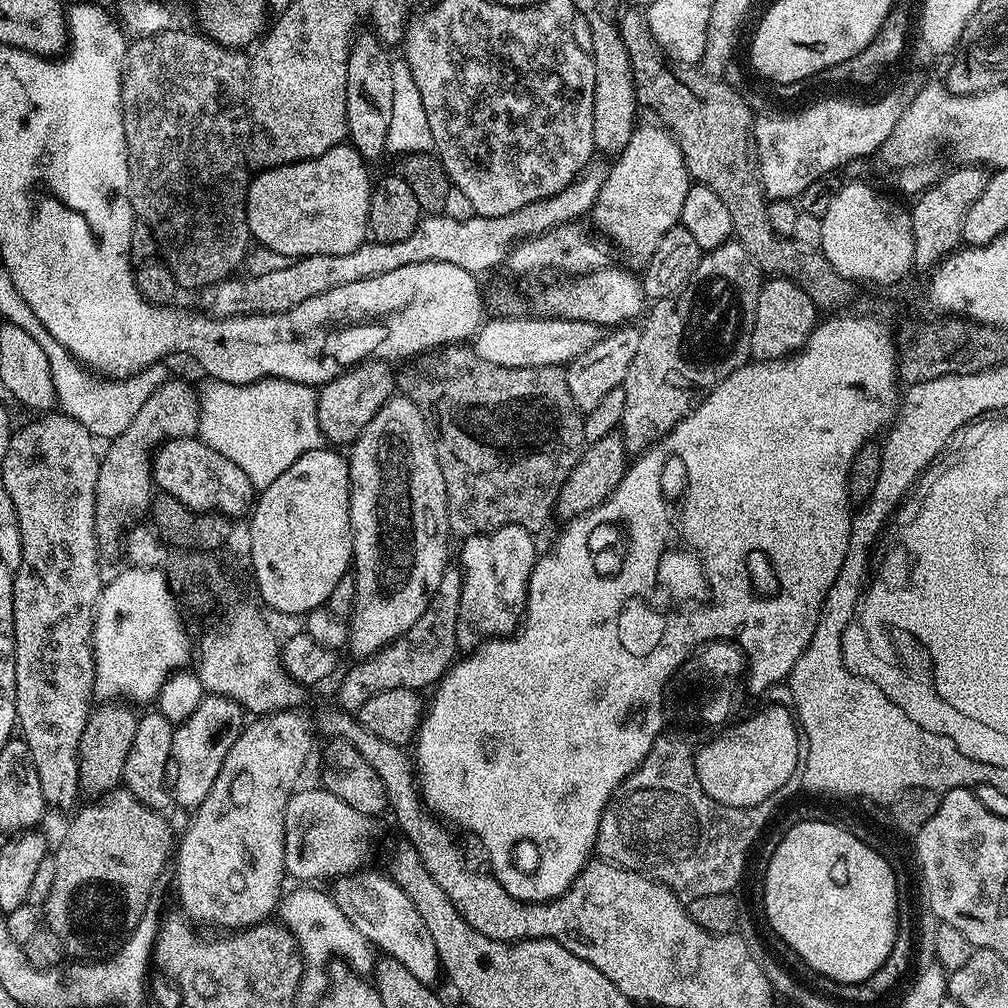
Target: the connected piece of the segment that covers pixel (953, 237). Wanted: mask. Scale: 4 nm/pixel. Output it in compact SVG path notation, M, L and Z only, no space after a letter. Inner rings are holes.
M956 166L953 172L939 177L936 183L925 188L915 197L916 205L911 205L912 229L914 230L915 267L935 269L941 260L946 259L961 247L964 239L966 214L974 202L978 202L982 190L986 190L990 176L980 166Z

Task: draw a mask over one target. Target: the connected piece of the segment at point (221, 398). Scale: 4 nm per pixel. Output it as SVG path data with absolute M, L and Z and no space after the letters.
M205 379L204 385L199 385L200 397L200 427L199 439L210 450L218 450L234 466L242 466L250 478L253 489L262 490L278 478L278 474L286 474L302 454L321 447L322 437L318 426L318 392L315 387L290 382L289 380L259 380L253 384L231 384L221 380Z

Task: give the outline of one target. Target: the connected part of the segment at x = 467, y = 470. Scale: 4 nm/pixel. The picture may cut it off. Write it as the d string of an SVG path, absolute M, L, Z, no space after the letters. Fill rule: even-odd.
M463 343L446 344L434 348L430 352L421 352L419 356L409 359L403 365L404 369L398 372L398 388L414 406L427 414L434 421L435 431L438 433L436 440L436 453L438 454L438 466L442 466L442 478L446 482L446 498L448 499L448 530L453 537L467 538L477 536L483 532L493 532L502 526L517 524L527 532L539 533L539 528L548 524L548 519L553 519L556 510L556 499L562 490L562 486L568 481L570 470L580 461L584 455L586 441L584 438L584 416L578 406L574 406L574 397L570 394L568 374L563 367L538 366L537 368L507 368L506 366L494 366L494 362L486 362L478 358L478 354L471 348L464 348Z

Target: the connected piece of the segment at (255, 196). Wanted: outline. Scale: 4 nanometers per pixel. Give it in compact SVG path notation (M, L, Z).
M350 144L332 147L324 155L316 159L301 160L296 164L286 164L282 167L263 169L249 181L247 192L247 222L249 235L276 254L288 256L284 258L299 259L301 256L317 256L318 254L350 254L358 246L364 244L369 237L369 202L372 197L372 177L368 174L366 161Z

